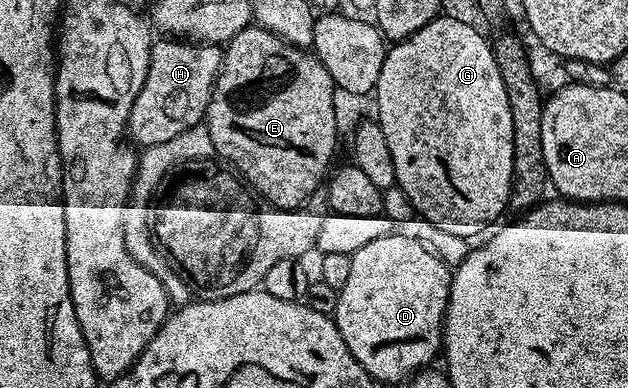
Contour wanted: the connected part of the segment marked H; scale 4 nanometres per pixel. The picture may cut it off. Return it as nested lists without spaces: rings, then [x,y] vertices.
[[[162,38],[150,50],[150,65],[146,71],[146,81],[134,99],[133,115],[138,116],[138,132],[142,136],[150,136],[153,143],[168,142],[176,138],[176,134],[184,134],[184,130],[194,128],[203,123],[206,107],[210,101],[210,92],[218,78],[218,69],[222,67],[223,49],[217,44],[203,42],[187,42],[182,38]]]

